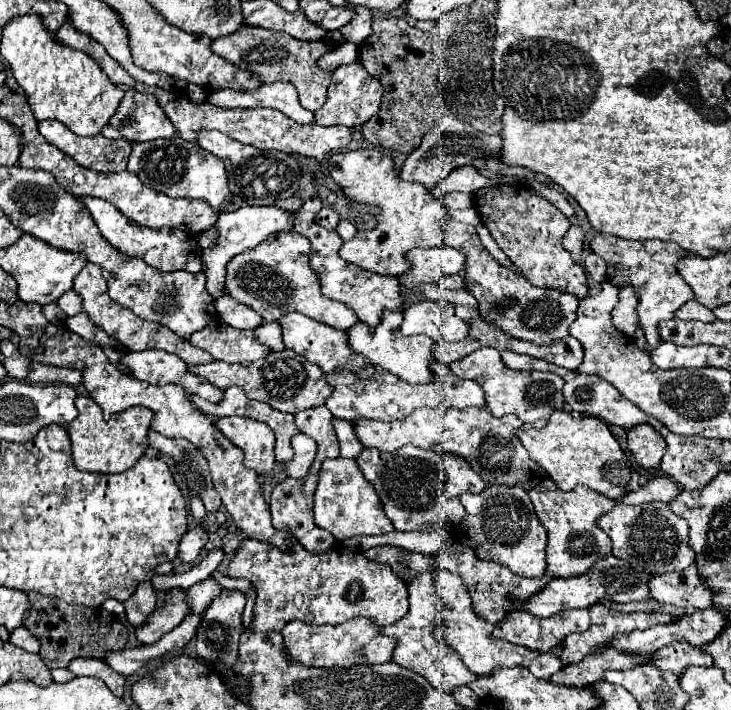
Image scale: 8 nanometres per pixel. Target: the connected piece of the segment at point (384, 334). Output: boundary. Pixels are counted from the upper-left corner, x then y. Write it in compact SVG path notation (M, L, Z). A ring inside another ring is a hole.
M385 309L381 323L377 327L369 327L363 321L355 323L347 331L347 343L353 351L365 355L369 363L387 369L389 373L397 375L399 379L407 383L429 383L433 379L431 369L429 369L433 339L427 335L417 335L417 337L401 335L401 311L399 309L393 309L393 311Z

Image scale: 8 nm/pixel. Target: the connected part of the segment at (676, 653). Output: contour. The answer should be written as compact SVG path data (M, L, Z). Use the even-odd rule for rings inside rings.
M671 643L671 647L663 647L663 651L657 651L653 655L651 665L659 671L671 671L679 677L691 665L713 665L713 659L711 655L701 651L701 647L689 643Z

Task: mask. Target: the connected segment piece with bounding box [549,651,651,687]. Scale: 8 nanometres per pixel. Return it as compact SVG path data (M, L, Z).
M603 651L603 655L587 655L579 663L565 665L561 671L553 673L549 681L567 687L589 687L595 681L603 679L603 673L607 669L625 671L635 667L635 663L645 661L651 661L651 655L643 657L643 655L619 655L619 651Z

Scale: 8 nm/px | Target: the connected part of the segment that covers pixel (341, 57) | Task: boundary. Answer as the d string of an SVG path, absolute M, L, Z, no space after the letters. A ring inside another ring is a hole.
M343 43L331 51L327 51L323 57L317 59L317 67L323 71L335 71L341 65L353 63L359 59L359 47L355 43Z

